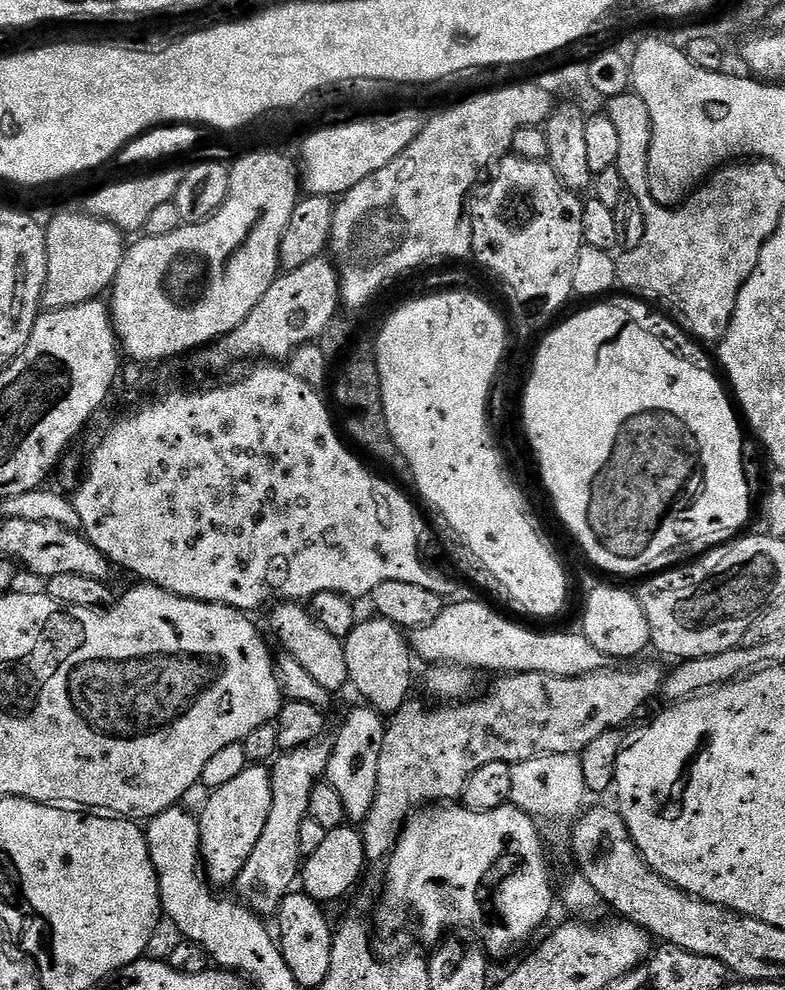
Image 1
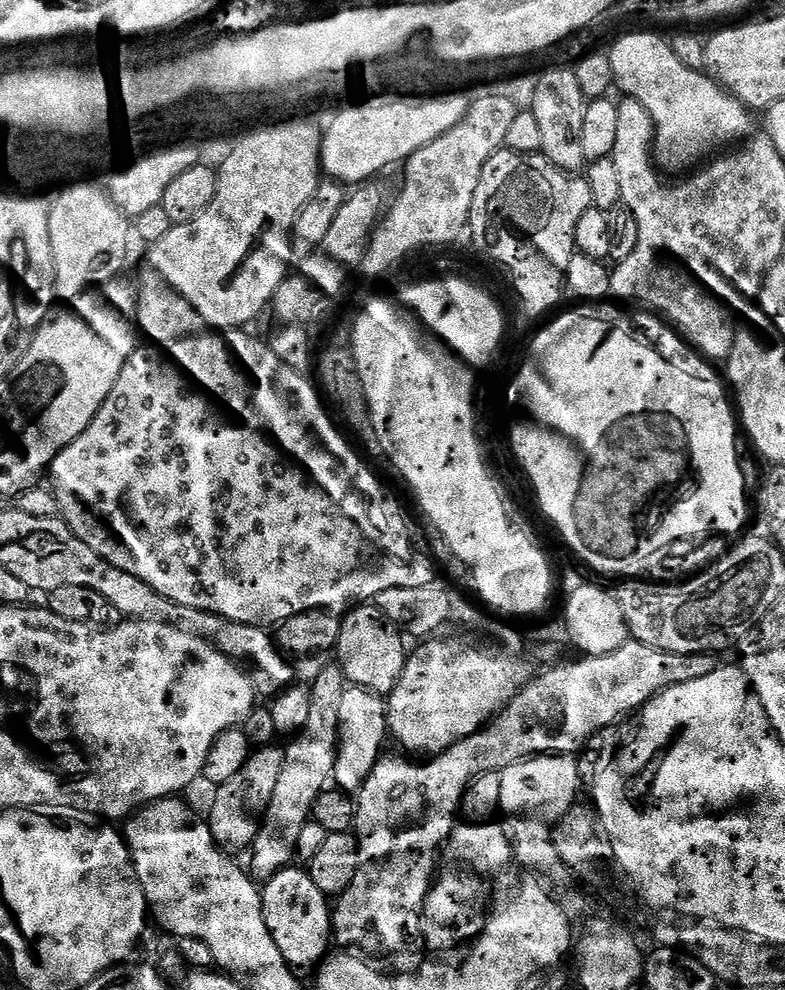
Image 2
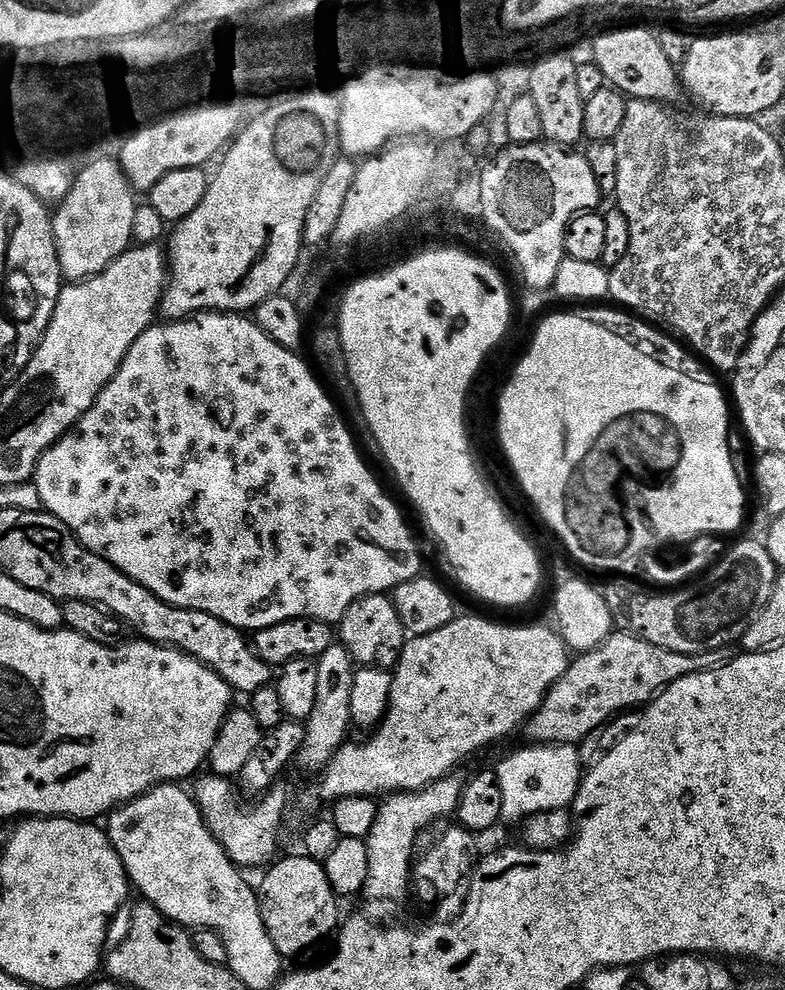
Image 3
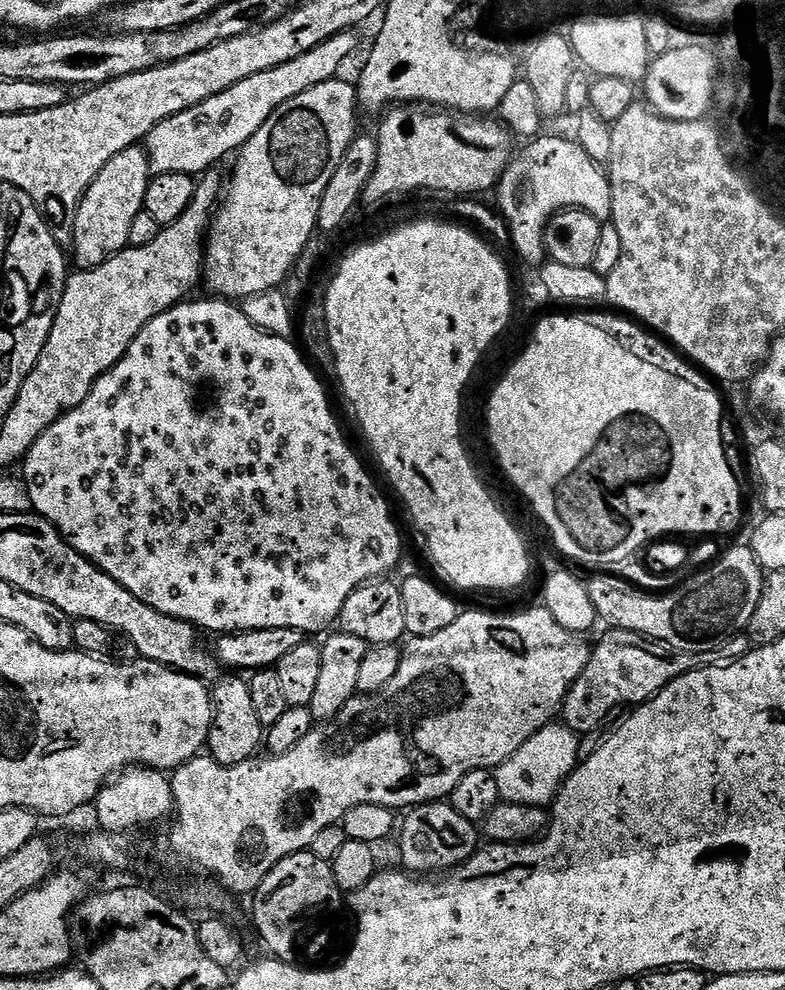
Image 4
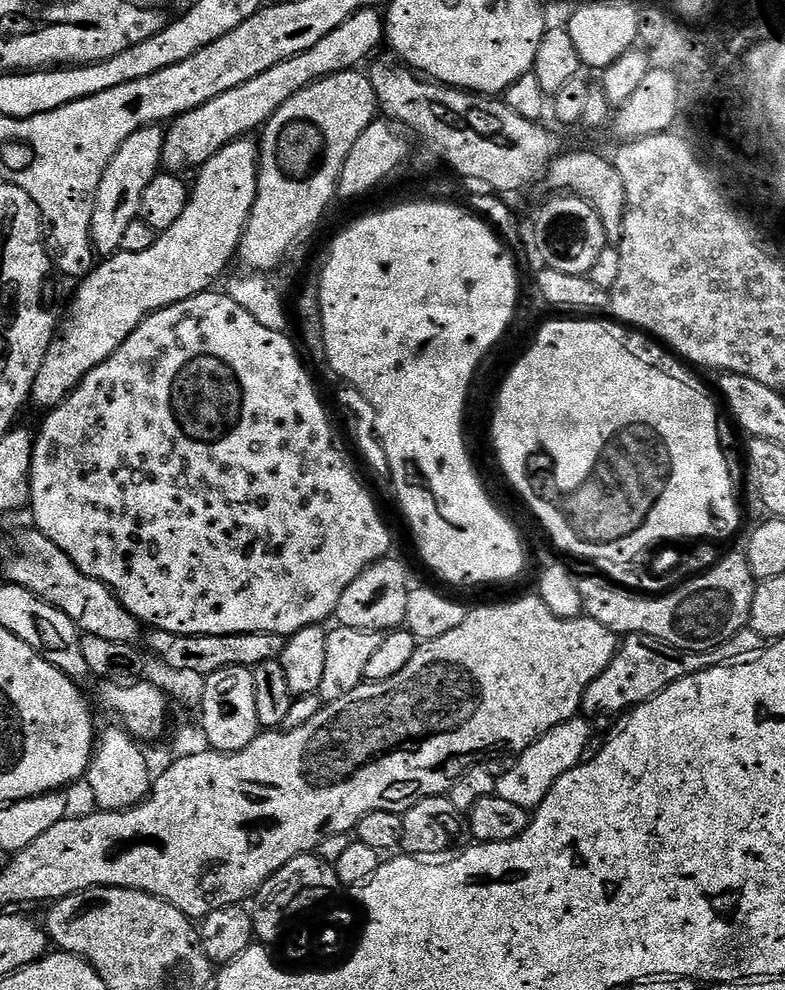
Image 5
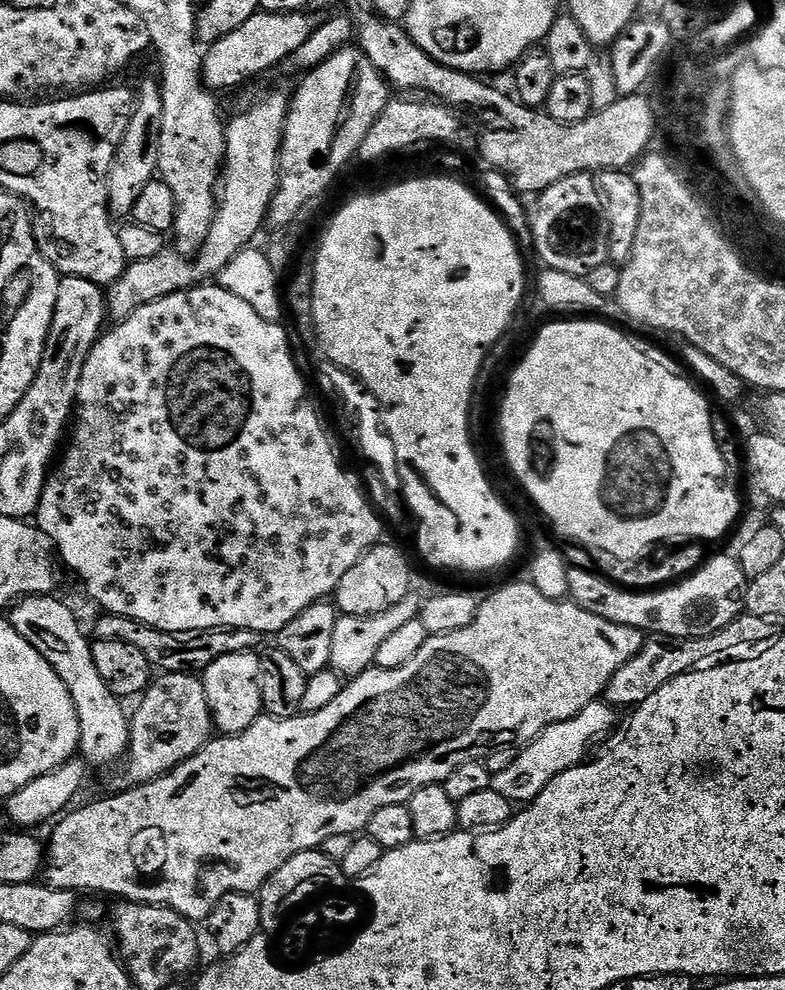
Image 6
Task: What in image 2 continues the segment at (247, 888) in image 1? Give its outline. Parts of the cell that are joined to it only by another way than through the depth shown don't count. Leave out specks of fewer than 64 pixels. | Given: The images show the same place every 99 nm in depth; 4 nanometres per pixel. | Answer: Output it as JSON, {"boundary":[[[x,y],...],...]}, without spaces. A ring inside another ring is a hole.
{"boundary":[[[331,662],[316,676],[316,681],[310,684],[312,690],[312,710],[310,722],[304,729],[302,735],[292,745],[287,745],[284,753],[284,765],[282,774],[274,785],[274,798],[270,798],[268,813],[264,815],[264,823],[260,825],[260,833],[250,849],[252,864],[256,868],[265,868],[265,873],[278,872],[282,868],[289,867],[297,859],[296,843],[298,833],[302,826],[310,819],[314,802],[329,787],[330,781],[336,774],[336,751],[340,748],[340,718],[339,711],[342,707],[342,694],[349,688],[349,683],[344,678],[344,670],[339,663]]]}

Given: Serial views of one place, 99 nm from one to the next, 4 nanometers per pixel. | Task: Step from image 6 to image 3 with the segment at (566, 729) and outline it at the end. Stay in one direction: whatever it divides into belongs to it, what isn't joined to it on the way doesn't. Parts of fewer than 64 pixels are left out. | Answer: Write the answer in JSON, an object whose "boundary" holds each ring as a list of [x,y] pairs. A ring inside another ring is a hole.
{"boundary":[[[532,744],[528,748],[520,748],[512,752],[500,765],[495,765],[498,782],[502,782],[502,814],[504,820],[523,822],[528,816],[538,814],[542,810],[558,810],[568,808],[576,799],[580,788],[582,768],[580,772],[580,748],[575,744]]]}

